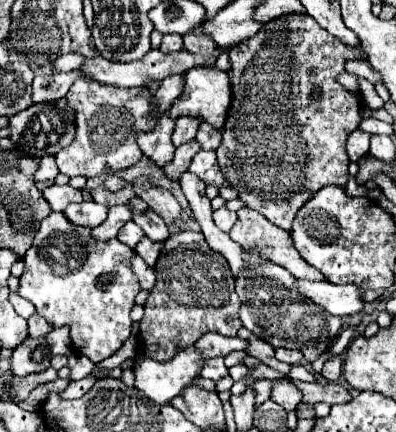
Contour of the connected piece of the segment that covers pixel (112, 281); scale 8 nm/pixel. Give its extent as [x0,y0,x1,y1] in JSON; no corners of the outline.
[19,213,139,363]

